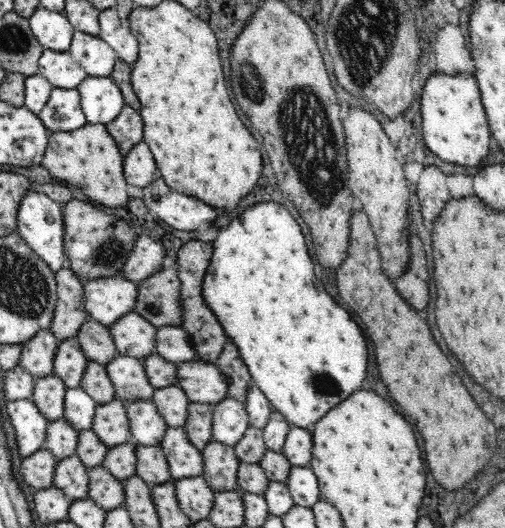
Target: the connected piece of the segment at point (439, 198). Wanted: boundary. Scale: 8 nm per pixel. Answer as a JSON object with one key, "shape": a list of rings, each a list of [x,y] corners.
{"shape":[[[425,166],[417,182],[417,197],[421,204],[420,212],[425,220],[433,220],[443,210],[445,202],[451,198],[446,183],[447,175],[435,166]]]}

